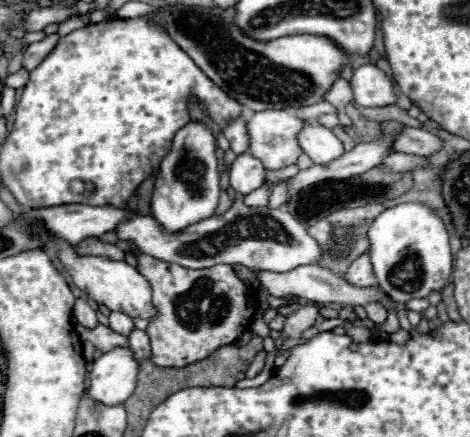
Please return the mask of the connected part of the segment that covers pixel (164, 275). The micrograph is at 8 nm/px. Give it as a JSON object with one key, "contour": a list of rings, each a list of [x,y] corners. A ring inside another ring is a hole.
{"contour":[[[132,241],[128,243],[130,251],[134,253],[138,265],[138,273],[144,275],[152,287],[152,305],[156,307],[156,315],[148,321],[148,335],[150,335],[150,361],[156,367],[186,367],[200,359],[206,359],[216,349],[234,343],[254,321],[256,315],[256,297],[252,291],[236,277],[230,265],[216,265],[210,269],[186,269],[176,263],[166,263],[152,255],[144,255]]]}

